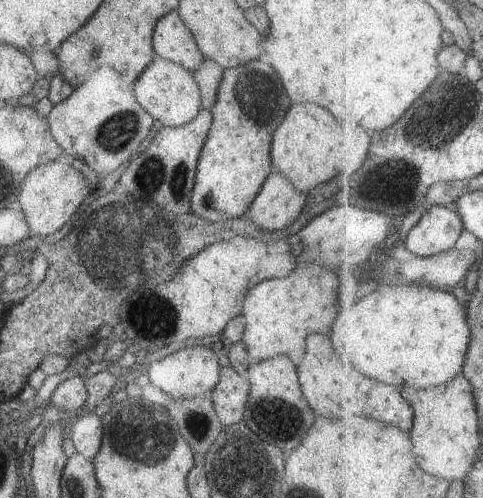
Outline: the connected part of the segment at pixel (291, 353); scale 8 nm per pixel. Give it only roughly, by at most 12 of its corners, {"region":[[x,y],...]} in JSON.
{"region":[[298,264],[249,288],[251,362],[298,362],[309,332],[331,334],[337,275]]}

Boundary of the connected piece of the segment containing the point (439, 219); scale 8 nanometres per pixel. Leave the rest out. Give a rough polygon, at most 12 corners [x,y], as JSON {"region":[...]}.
{"region":[[432,206],[404,246],[420,257],[455,249],[464,220]]}

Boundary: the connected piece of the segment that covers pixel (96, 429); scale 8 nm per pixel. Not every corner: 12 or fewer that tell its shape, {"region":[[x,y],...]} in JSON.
{"region":[[87,413],[72,424],[70,440],[91,460],[99,452],[102,422]]}

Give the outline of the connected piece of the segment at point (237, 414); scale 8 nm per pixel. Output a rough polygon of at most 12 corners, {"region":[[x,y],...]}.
{"region":[[220,368],[208,397],[223,427],[242,421],[249,381]]}

